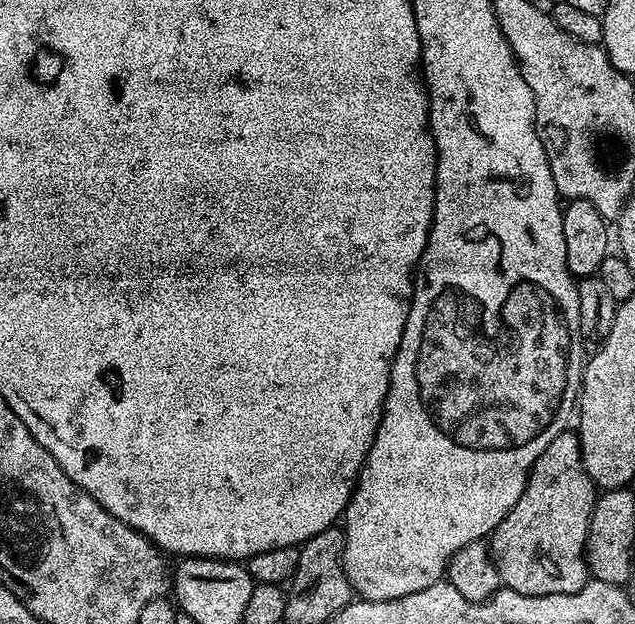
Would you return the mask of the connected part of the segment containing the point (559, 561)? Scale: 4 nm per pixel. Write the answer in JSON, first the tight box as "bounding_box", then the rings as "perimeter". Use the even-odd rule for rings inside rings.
{"bounding_box":[488,428,596,596],"perimeter":[[[567,428],[540,452],[520,500],[488,539],[499,583],[524,596],[571,594],[584,588],[588,581],[584,547],[595,501],[596,487],[582,463],[580,440]]]}

